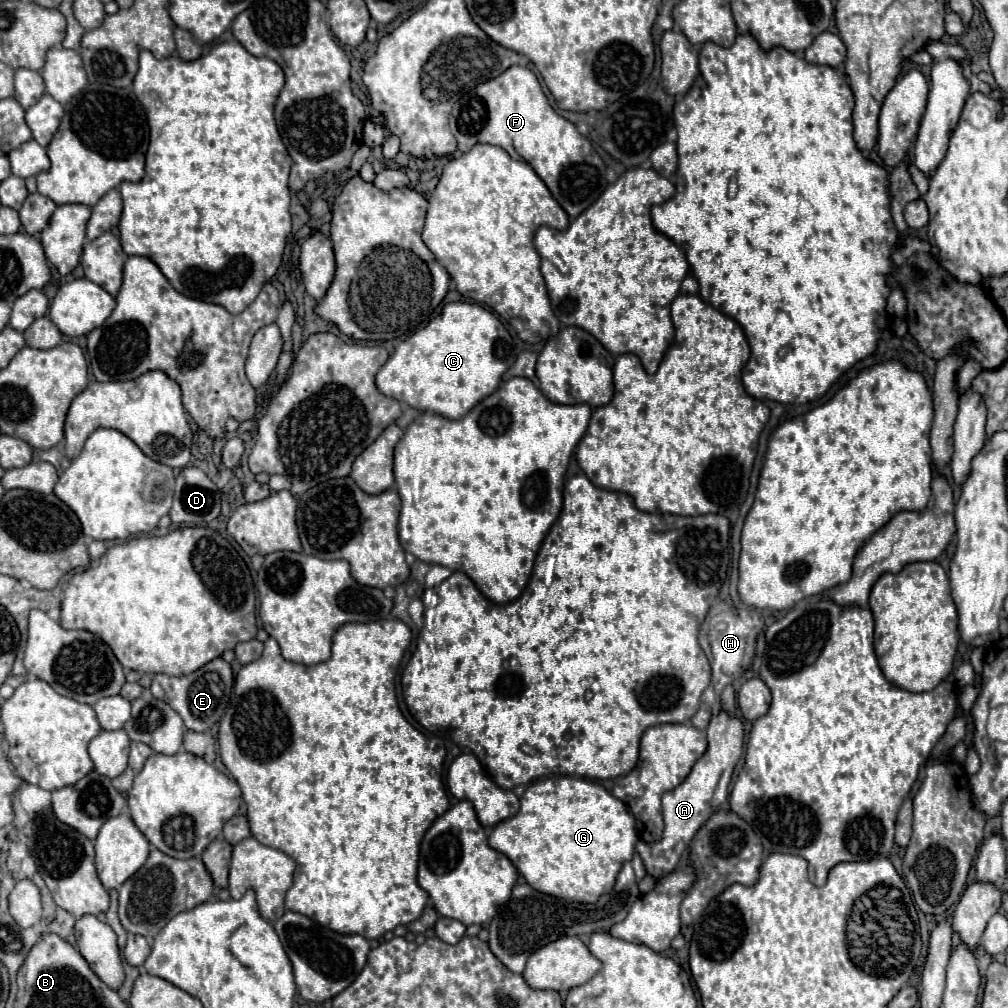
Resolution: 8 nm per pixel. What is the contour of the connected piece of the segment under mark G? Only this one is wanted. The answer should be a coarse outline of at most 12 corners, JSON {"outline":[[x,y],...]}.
{"outline":[[594,781],[530,783],[488,841],[536,891],[596,903],[634,815]]}

